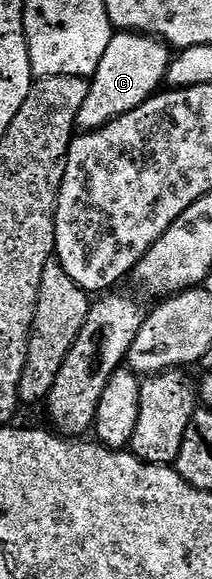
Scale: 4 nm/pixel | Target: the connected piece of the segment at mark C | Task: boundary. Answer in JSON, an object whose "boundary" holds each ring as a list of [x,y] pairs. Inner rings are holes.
{"boundary":[[[115,31],[108,42],[108,50],[104,50],[104,58],[100,58],[100,66],[96,66],[94,75],[90,80],[88,99],[84,106],[80,106],[77,127],[82,132],[95,132],[97,128],[103,128],[108,122],[115,120],[117,116],[128,114],[136,110],[145,100],[149,100],[166,84],[166,75],[172,59],[172,52],[157,36],[145,36],[143,32]]]}

